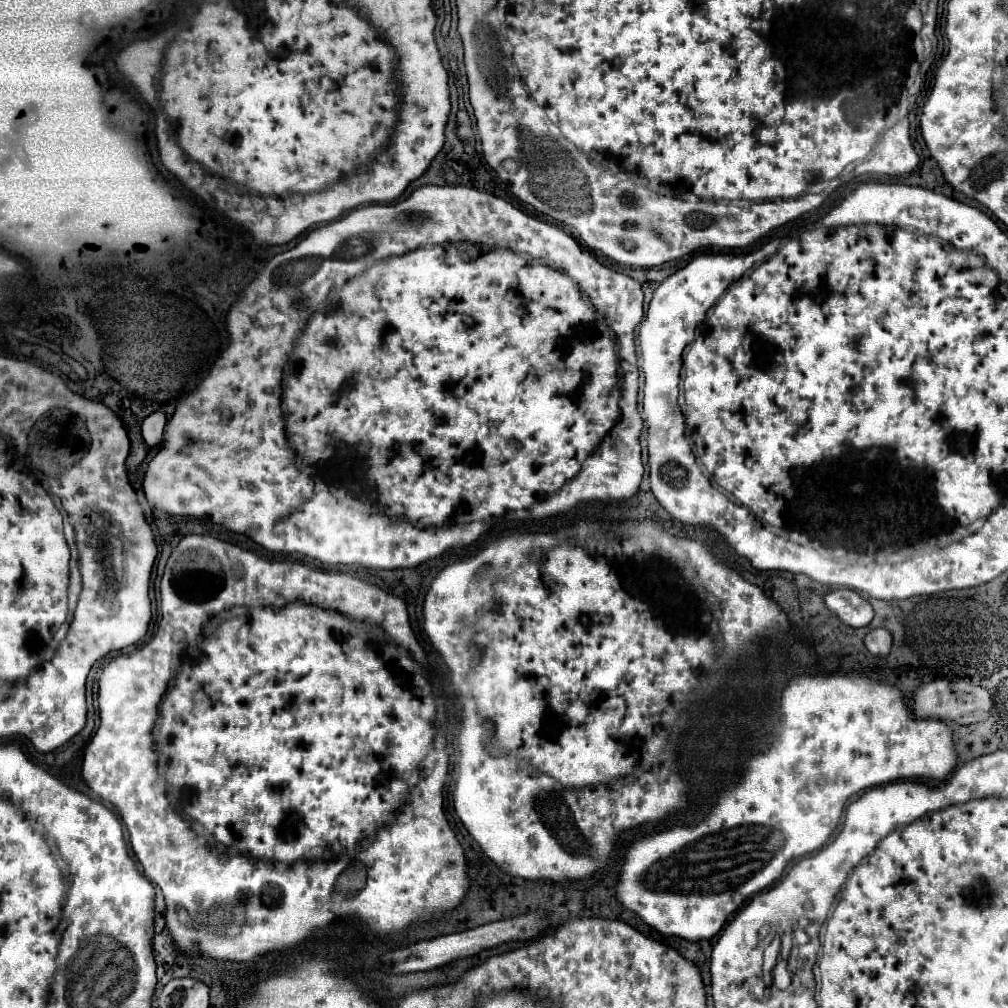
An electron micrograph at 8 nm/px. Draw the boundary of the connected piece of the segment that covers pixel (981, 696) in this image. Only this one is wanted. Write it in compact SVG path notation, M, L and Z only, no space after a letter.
M938 679L926 685L920 685L914 693L914 713L916 717L940 717L948 721L956 721L958 725L972 725L986 721L992 711L992 699L988 691L984 691L978 685L958 681L958 683L948 683L946 679Z

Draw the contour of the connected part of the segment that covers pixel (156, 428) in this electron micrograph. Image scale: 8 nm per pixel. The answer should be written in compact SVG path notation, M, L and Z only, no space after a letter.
M154 411L154 413L150 413L144 419L144 423L142 423L142 437L148 443L148 447L156 447L160 443L164 425L166 425L166 413L164 411Z

